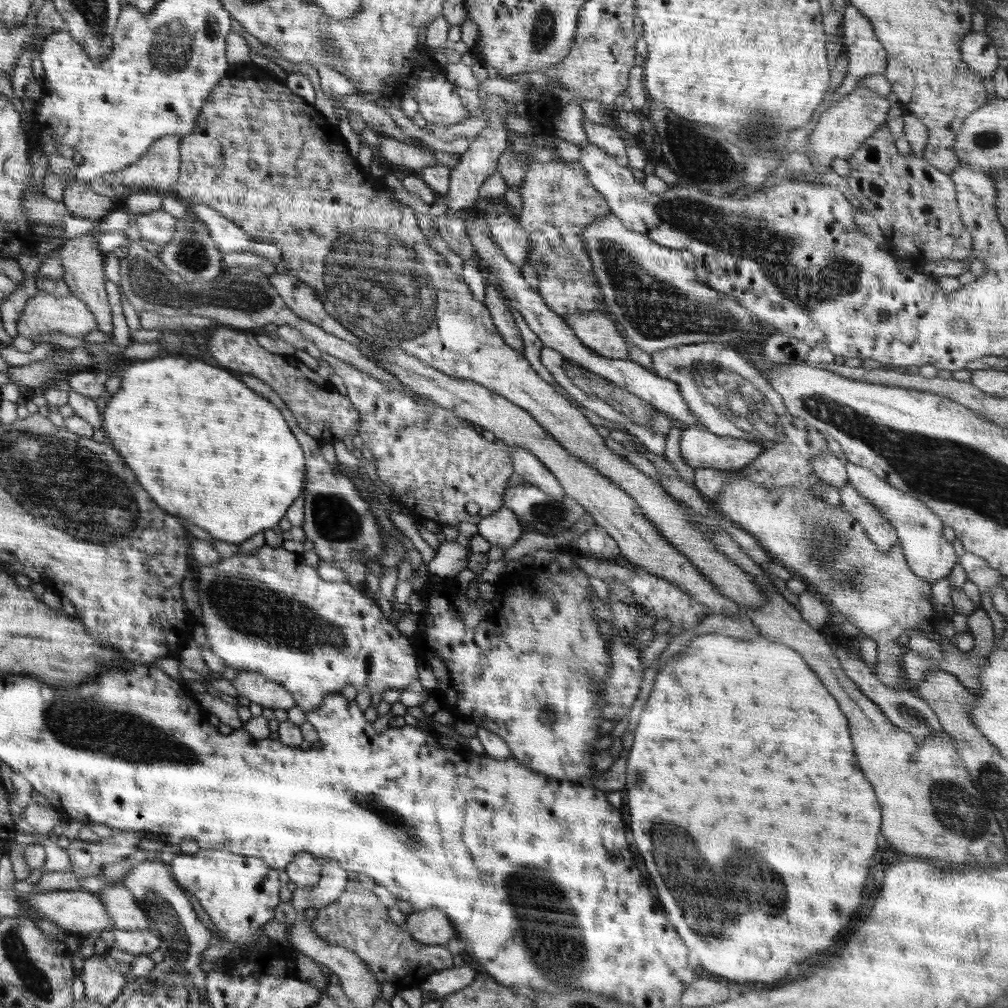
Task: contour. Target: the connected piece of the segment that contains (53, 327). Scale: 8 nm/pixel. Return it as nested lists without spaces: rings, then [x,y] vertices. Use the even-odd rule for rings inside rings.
[[[36,288],[36,292],[26,301],[22,312],[18,315],[16,330],[18,335],[36,341],[41,334],[59,331],[70,336],[85,335],[96,327],[92,311],[86,307],[86,303],[74,293],[67,296],[54,296]]]

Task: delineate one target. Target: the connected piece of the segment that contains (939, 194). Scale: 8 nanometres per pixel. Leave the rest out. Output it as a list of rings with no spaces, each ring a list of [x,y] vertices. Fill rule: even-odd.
[[[886,123],[878,127],[845,161],[850,165],[850,172],[845,178],[852,194],[862,204],[862,208],[874,216],[889,244],[901,247],[899,251],[904,255],[917,254],[918,258],[924,261],[945,258],[961,261],[971,256],[972,235],[961,221],[954,181],[949,174],[936,170],[923,157],[914,154],[904,156],[899,153],[895,138]]]

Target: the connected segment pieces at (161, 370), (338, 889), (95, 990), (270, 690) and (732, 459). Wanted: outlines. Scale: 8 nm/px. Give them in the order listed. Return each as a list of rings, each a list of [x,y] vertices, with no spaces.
[[[165,353],[152,359],[139,360],[119,374],[122,376],[122,384],[120,384],[118,392],[106,396],[106,409],[101,416],[102,428],[114,449],[122,454],[122,458],[126,458],[126,462],[130,462],[130,466],[134,466],[134,474],[138,474],[138,478],[142,478],[142,486],[146,486],[146,490],[150,490],[150,496],[154,498],[154,502],[158,502],[158,506],[162,506],[164,510],[174,516],[188,518],[190,522],[194,522],[194,518],[196,518],[198,528],[206,530],[208,534],[212,534],[218,540],[237,545],[248,540],[250,536],[254,536],[262,530],[268,530],[283,521],[282,516],[286,514],[286,508],[300,496],[300,492],[304,488],[304,454],[302,454],[302,448],[296,442],[294,434],[290,432],[288,424],[284,422],[282,414],[266,398],[254,394],[238,378],[230,376],[230,372],[213,365],[210,366],[201,359],[190,357],[186,353]]]
[[[326,860],[321,865],[321,878],[316,887],[298,886],[293,892],[291,903],[300,917],[306,908],[324,908],[327,904],[335,902],[350,882],[347,872],[336,860]]]
[[[96,955],[84,960],[80,973],[84,983],[84,996],[108,1007],[120,996],[128,984],[119,970],[112,970],[108,964]]]
[[[240,671],[232,682],[238,695],[244,695],[248,702],[255,702],[262,707],[274,710],[280,708],[288,711],[295,706],[292,693],[262,673]]]
[[[682,426],[682,437],[680,438],[680,454],[682,460],[695,470],[719,469],[722,471],[738,470],[750,465],[760,453],[768,450],[769,446],[764,443],[750,443],[748,441],[733,437],[720,436],[710,433],[705,427]]]

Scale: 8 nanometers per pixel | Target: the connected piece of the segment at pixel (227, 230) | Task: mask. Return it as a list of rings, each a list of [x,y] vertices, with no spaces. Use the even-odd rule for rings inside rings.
[[[190,203],[187,204],[187,207],[189,207],[189,211],[205,223],[212,237],[217,241],[218,248],[222,251],[231,253],[252,250],[252,244],[256,239],[248,236],[244,229],[236,223],[230,222],[214,207],[202,203]]]

